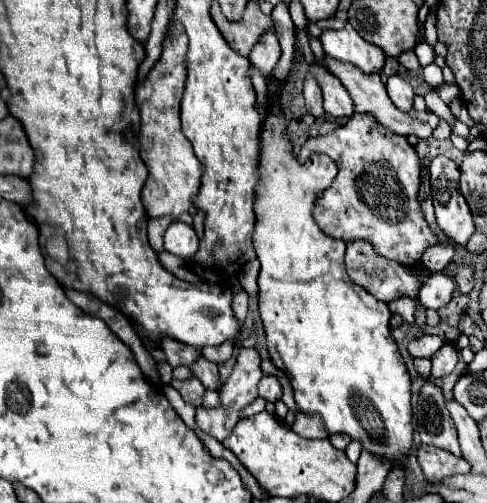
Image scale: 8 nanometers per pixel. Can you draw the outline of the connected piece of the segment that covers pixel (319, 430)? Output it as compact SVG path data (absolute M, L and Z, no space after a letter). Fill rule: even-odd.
M301 412L297 414L291 430L297 432L301 438L325 438L327 436L319 416L307 416L307 414L301 414Z

